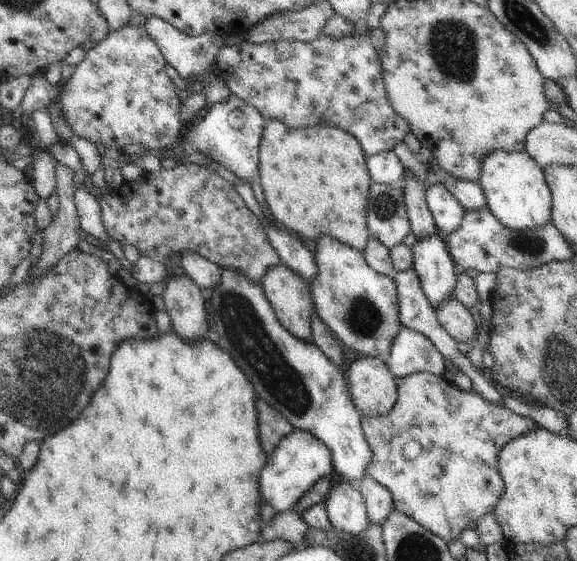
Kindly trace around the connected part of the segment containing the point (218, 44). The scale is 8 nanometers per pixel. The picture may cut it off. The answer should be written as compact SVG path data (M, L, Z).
M145 16L143 19L145 32L155 42L166 62L173 66L180 75L189 76L192 73L199 75L203 71L210 71L218 52L226 45L226 38L219 33L205 33L198 37L192 37L176 29L172 24L158 16Z

